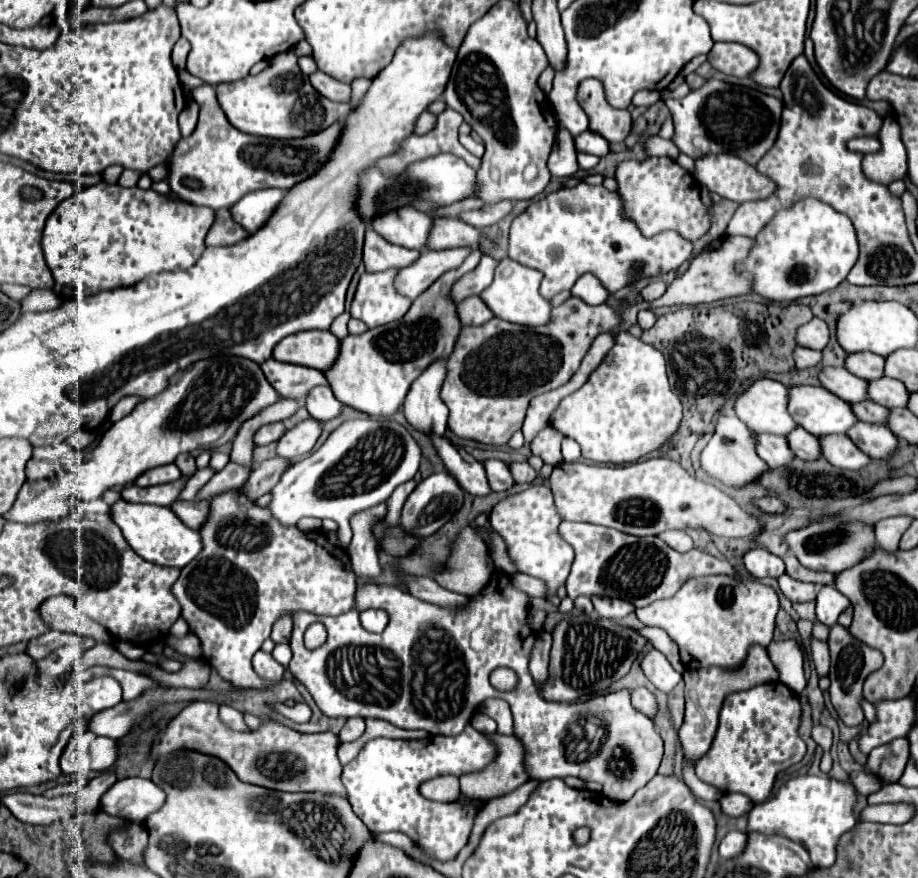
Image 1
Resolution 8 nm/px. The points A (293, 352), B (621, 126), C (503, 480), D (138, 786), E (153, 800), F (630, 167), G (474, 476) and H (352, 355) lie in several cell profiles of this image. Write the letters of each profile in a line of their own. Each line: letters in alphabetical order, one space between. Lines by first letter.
A
B
C
D E
F
G
H

